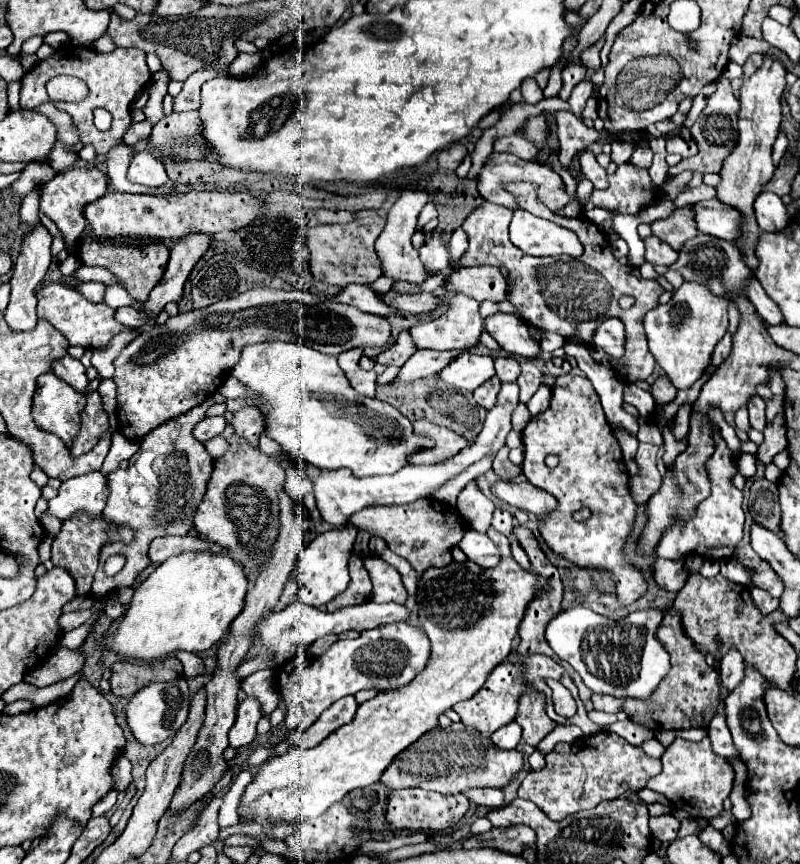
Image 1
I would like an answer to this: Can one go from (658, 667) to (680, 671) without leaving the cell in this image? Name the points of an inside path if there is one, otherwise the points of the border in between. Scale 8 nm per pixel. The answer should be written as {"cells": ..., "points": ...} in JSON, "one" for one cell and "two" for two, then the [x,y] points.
{"cells":"two","points":[[594,694],[644,699],[649,698],[649,695],[657,689],[663,677],[670,671],[669,654],[656,638],[657,627],[661,624],[666,609]]}

